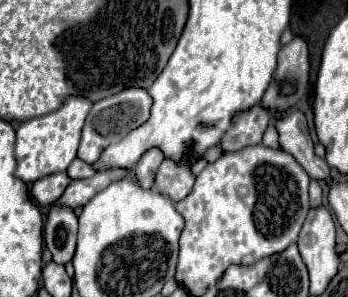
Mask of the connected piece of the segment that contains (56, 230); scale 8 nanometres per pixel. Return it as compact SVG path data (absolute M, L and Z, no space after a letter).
M52 207L44 225L44 243L52 253L54 263L68 263L76 249L78 217L70 207Z

